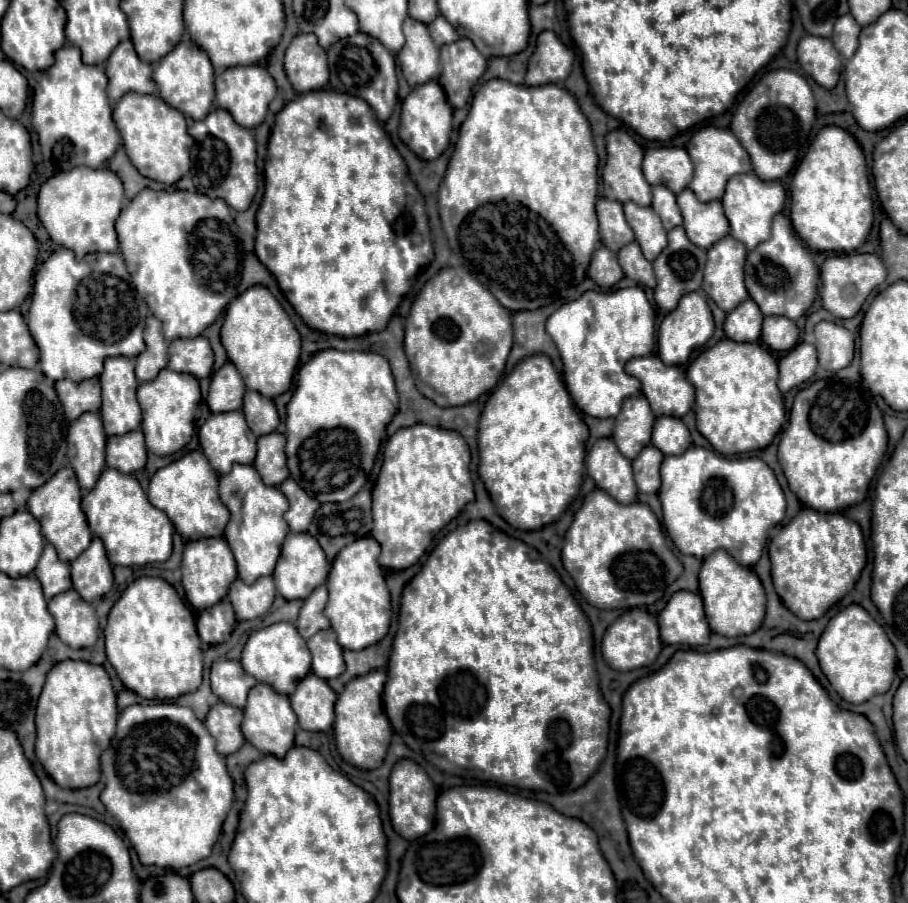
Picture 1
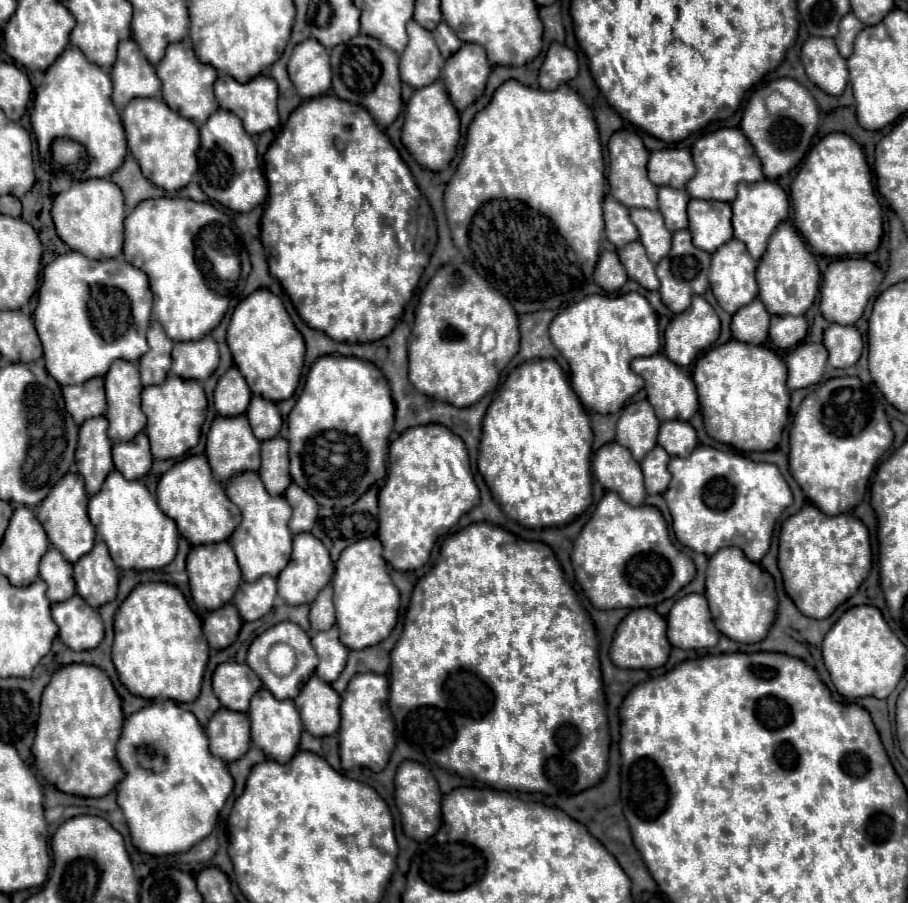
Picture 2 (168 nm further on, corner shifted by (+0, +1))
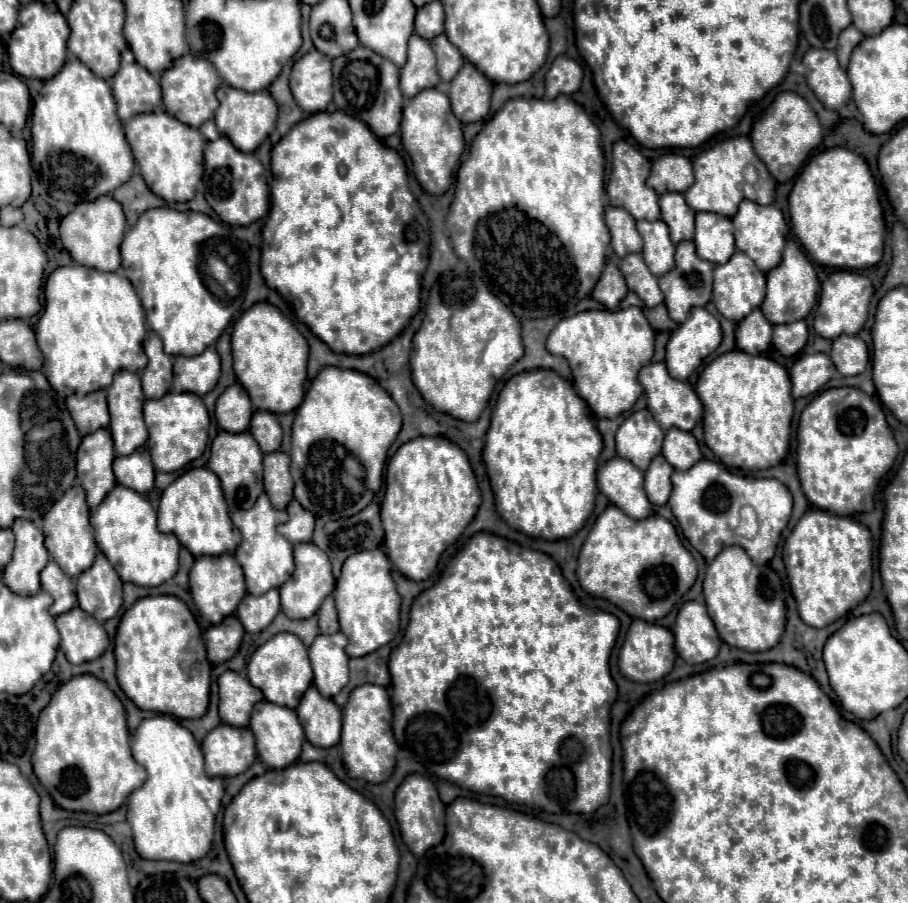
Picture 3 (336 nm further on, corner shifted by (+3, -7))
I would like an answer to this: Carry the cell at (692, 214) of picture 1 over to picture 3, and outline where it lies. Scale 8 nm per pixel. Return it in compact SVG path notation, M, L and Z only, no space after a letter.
M696 213L696 253L710 263L726 263L734 247L732 221L718 213Z

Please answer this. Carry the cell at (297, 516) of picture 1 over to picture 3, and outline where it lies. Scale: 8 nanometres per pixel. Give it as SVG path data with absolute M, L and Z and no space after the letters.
M292 499L286 507L290 519L280 527L280 535L284 535L290 543L306 543L312 539L314 531L314 515L306 511L296 499Z

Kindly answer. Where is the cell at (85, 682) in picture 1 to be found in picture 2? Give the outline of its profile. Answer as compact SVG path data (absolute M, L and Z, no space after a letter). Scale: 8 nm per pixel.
M85 663L61 667L43 691L37 735L31 747L39 773L67 795L107 795L125 777L115 759L123 719L121 699L105 671Z

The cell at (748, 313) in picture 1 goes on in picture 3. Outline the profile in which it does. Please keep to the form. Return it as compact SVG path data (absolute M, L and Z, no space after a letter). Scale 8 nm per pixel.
M754 309L736 327L736 347L750 355L762 355L770 347L772 325L764 319L760 309Z

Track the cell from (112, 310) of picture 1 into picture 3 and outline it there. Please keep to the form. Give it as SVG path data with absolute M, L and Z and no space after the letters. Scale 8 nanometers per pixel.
M68 265L54 269L44 285L44 313L36 325L36 341L44 355L42 373L60 397L86 395L88 391L106 389L112 375L120 369L142 371L148 363L142 341L146 335L146 315L134 285L116 273L102 273L84 265Z

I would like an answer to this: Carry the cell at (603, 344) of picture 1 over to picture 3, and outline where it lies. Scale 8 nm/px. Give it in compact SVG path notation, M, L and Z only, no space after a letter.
M592 309L582 311L572 317L564 317L548 337L548 351L552 355L566 357L576 393L586 401L594 417L614 419L628 411L636 399L642 395L638 383L638 371L644 363L650 363L654 355L654 329L642 309Z

